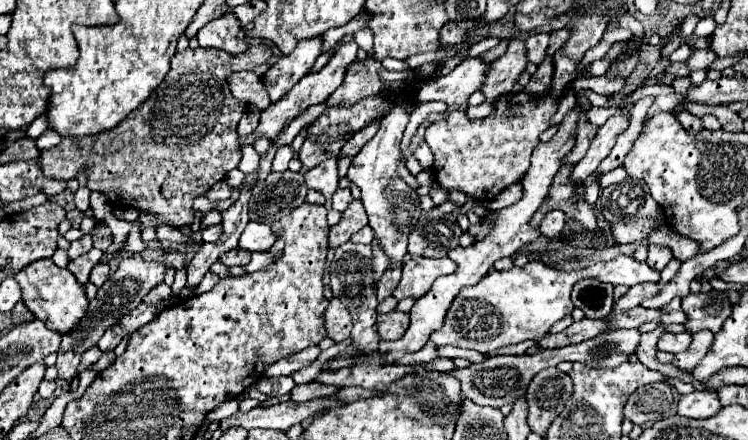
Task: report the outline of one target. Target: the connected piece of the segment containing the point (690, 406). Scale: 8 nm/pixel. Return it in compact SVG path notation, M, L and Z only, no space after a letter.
M691 392L681 396L679 406L677 406L677 414L685 416L685 418L695 418L695 420L703 420L703 418L713 418L719 410L721 410L721 402L717 398L717 392Z

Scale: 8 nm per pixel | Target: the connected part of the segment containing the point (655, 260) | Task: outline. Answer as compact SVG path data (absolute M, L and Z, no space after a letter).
M649 244L649 256L647 256L647 262L649 266L657 268L657 270L663 270L665 264L673 258L671 254L671 248L667 246L657 246L657 244Z

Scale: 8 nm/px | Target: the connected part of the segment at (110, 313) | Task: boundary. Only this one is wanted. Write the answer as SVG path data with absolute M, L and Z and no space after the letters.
M165 252L159 260L155 262L147 262L143 258L125 258L119 268L115 270L115 274L109 278L109 282L105 282L99 290L97 290L97 298L93 300L93 306L89 306L89 312L77 322L77 326L71 332L61 334L61 344L57 350L57 372L61 380L71 380L77 372L77 366L81 362L81 356L85 350L89 350L91 346L97 346L97 342L101 340L101 336L105 334L107 328L115 326L125 314L129 314L133 308L137 308L143 300L143 296L163 280L163 272L165 266L173 266L175 270L185 268L185 258L181 252Z

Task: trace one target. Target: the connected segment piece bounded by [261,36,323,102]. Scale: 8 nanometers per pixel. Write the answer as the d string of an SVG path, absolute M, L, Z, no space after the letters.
M309 38L305 42L297 44L297 50L289 56L281 56L277 64L273 64L267 74L261 78L271 102L281 100L303 76L307 76L309 68L317 60L317 56L323 50L323 38Z

